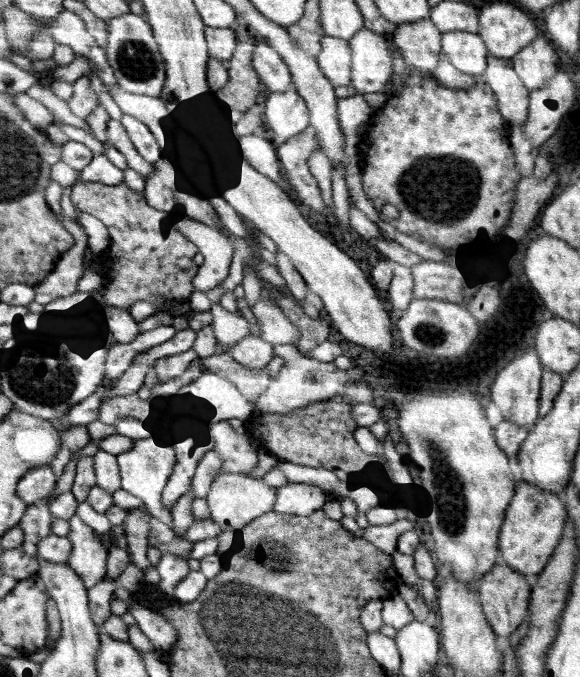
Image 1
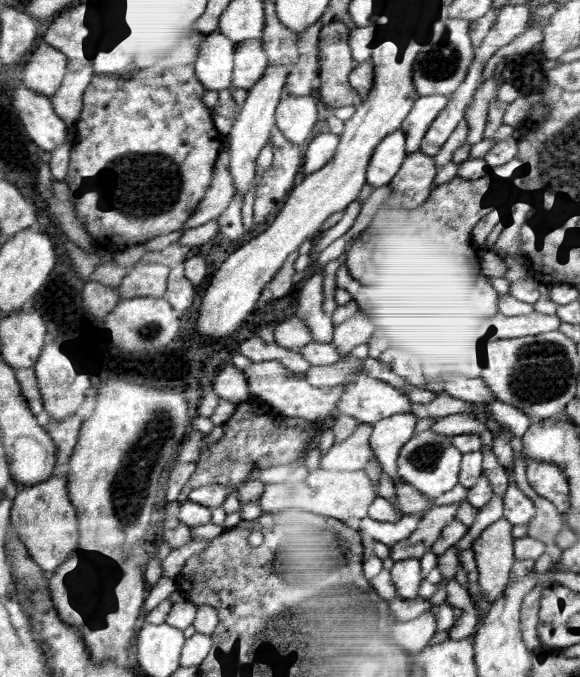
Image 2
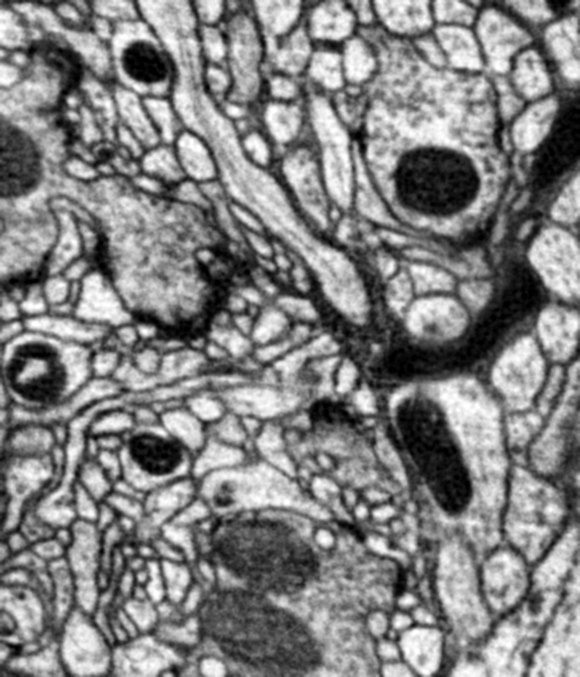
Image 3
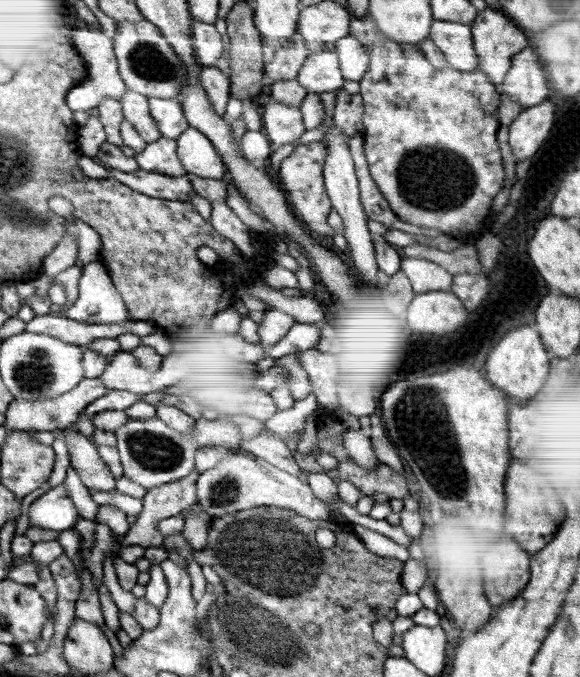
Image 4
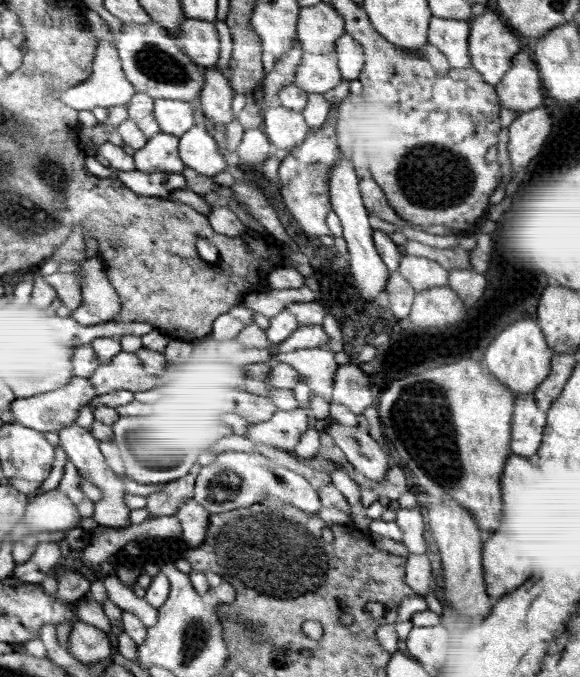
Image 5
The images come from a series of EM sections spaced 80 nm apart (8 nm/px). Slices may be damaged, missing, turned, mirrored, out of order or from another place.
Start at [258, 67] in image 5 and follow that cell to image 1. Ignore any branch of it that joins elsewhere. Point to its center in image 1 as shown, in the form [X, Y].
[241, 94]

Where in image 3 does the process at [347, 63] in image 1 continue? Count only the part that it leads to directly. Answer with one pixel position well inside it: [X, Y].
[326, 69]

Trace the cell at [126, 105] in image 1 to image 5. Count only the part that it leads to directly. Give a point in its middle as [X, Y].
[175, 117]

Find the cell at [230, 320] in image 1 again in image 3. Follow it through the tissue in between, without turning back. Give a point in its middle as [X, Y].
[238, 345]

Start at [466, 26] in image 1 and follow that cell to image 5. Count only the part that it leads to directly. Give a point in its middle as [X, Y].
[444, 1]

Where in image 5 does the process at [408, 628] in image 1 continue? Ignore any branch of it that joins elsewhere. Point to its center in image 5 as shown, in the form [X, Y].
[430, 647]

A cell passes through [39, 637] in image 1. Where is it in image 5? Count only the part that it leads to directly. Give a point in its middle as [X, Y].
[9, 611]

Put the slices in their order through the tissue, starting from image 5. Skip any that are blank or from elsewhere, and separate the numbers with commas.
5, 4, 3, 2, 1

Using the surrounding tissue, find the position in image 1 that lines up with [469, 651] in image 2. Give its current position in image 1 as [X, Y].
[110, 651]

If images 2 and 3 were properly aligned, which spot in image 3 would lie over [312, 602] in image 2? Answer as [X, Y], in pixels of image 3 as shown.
[267, 602]

